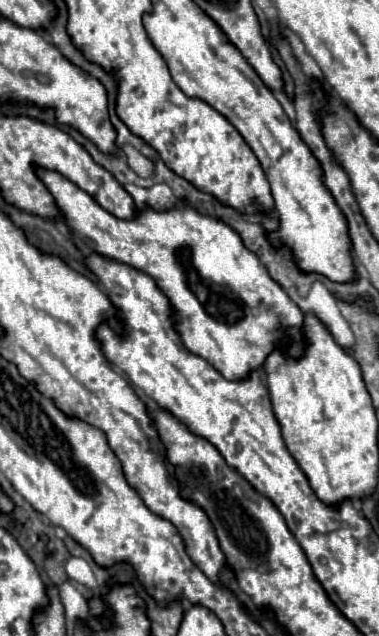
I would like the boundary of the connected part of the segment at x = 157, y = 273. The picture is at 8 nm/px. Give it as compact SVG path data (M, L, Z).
M35 166L35 172L53 194L55 204L61 216L65 218L69 232L75 238L79 238L87 248L91 248L95 254L127 264L151 276L157 288L175 306L175 314L179 314L179 334L183 338L183 344L195 356L201 356L203 360L207 360L225 378L245 378L251 370L257 370L259 366L263 366L273 346L289 338L293 338L293 346L289 348L289 354L291 356L301 354L299 326L303 322L303 312L291 302L291 298L281 290L281 286L267 274L257 254L253 254L243 244L241 236L221 218L201 214L199 210L191 208L187 200L183 200L167 210L155 210L151 206L139 208L135 210L133 218L121 220L121 218L115 218L105 208L101 208L93 196L77 188L63 174L47 168L37 168L37 166Z

